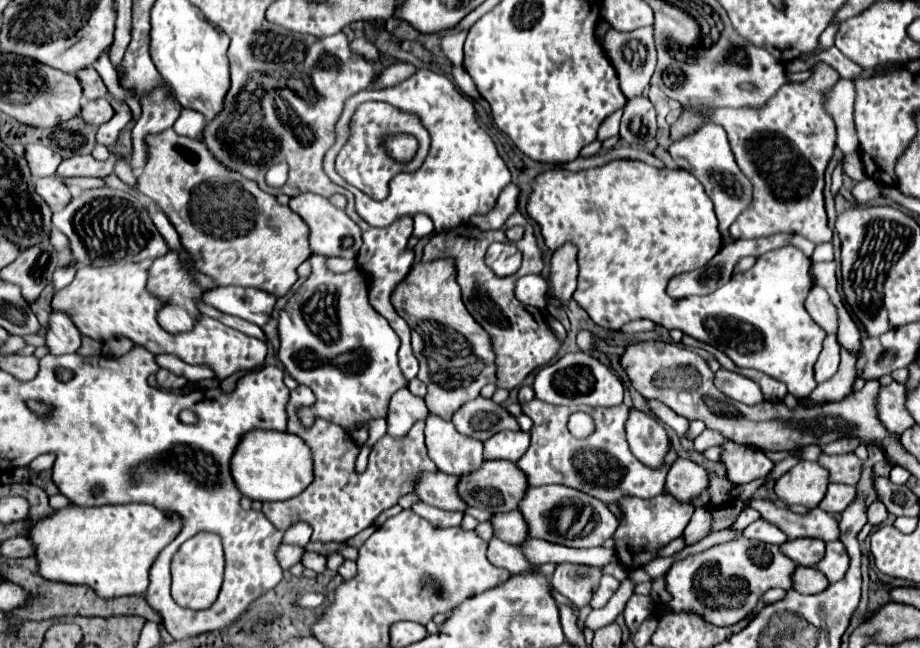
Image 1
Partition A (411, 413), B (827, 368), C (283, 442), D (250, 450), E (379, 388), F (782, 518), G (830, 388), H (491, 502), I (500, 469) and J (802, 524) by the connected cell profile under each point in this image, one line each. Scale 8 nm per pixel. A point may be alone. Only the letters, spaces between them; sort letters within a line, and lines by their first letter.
A
B
C D
E
F J
G
H I

